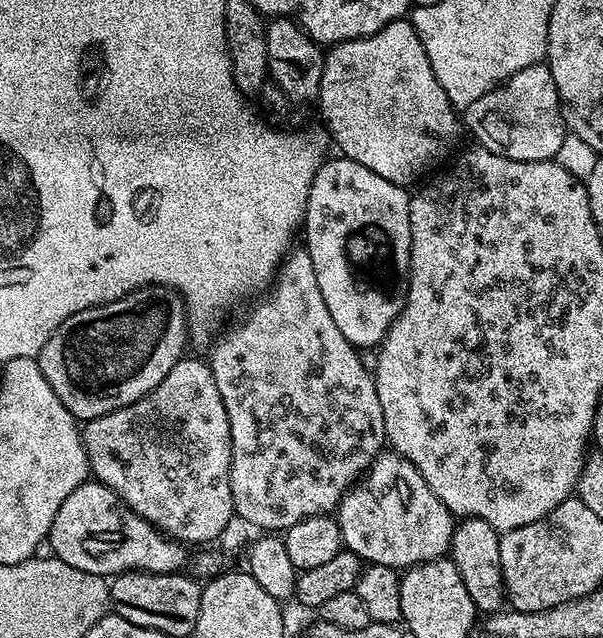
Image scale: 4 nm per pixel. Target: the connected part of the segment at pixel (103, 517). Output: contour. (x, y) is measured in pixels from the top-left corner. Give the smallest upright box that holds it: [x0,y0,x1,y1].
[46,478,189,578]

